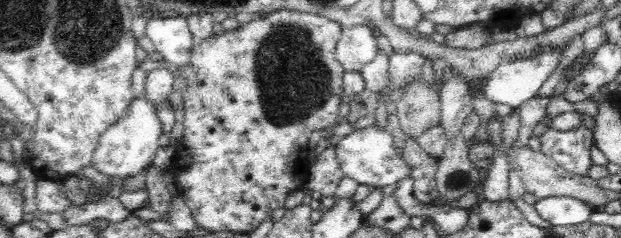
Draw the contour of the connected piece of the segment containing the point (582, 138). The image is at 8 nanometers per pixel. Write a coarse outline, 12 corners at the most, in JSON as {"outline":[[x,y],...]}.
{"outline":[[549,126],[541,151],[570,173],[593,166],[593,131]]}

